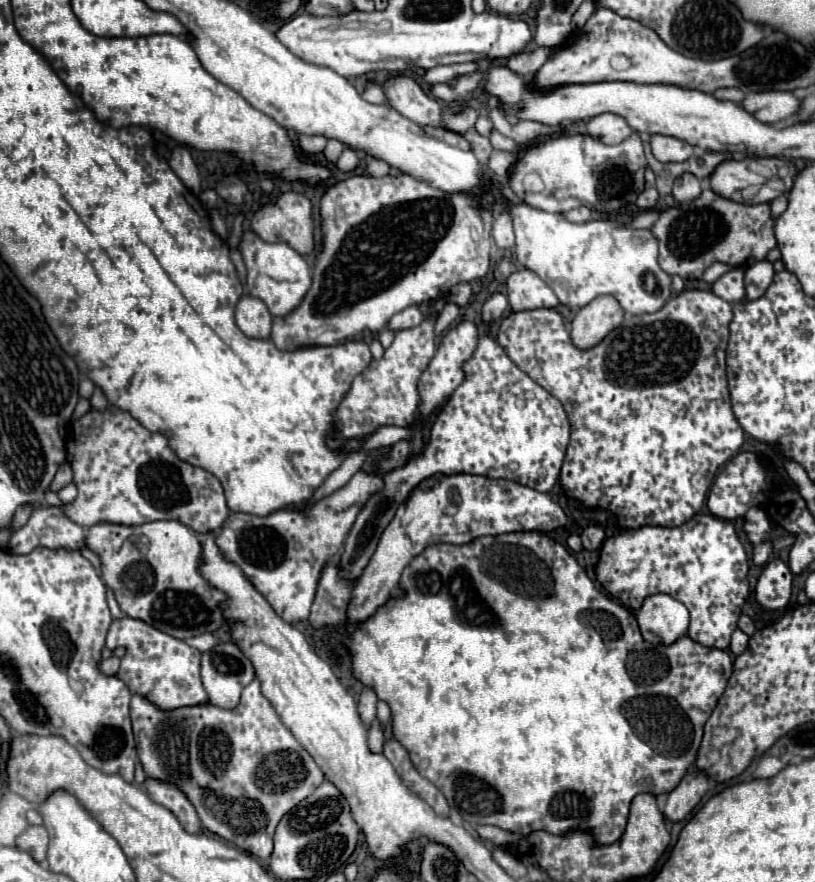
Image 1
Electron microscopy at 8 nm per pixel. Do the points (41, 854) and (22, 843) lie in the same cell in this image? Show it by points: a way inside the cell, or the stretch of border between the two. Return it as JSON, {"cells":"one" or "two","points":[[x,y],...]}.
{"cells":"one","points":[[37,842]]}

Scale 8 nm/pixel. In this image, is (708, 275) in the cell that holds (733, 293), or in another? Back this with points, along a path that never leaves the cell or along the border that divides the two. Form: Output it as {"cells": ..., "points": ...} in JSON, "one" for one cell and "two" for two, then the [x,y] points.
{"cells":"two","points":[[708,287],[713,285],[713,282],[718,280],[723,274],[739,268],[744,269]]}

